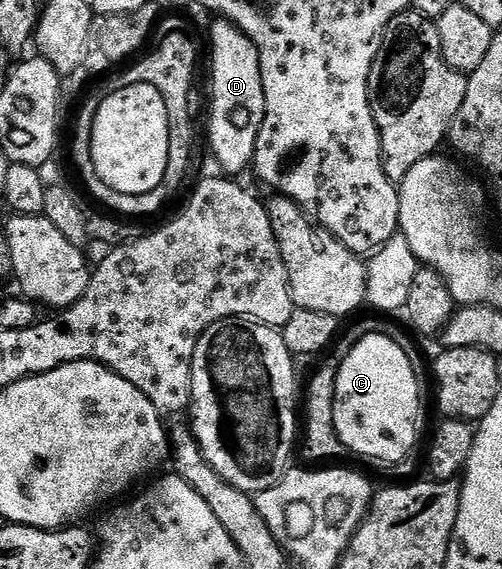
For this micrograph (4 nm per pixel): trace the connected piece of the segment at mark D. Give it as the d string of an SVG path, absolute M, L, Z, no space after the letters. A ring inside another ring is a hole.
M219 22L212 27L212 116L208 119L208 139L224 170L221 172L236 177L239 171L247 167L249 170L256 158L256 138L264 120L264 90L258 49L235 23Z

